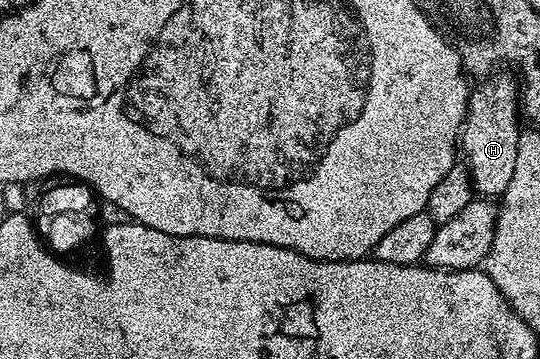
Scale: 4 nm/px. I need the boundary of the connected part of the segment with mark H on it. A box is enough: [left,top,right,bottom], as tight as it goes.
[460,72,520,200]

